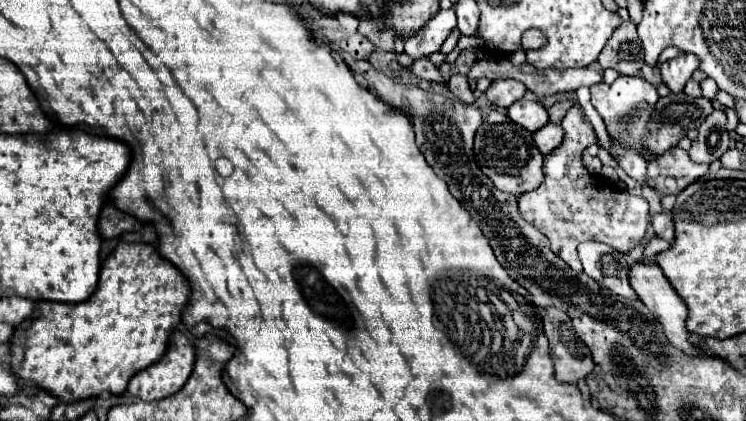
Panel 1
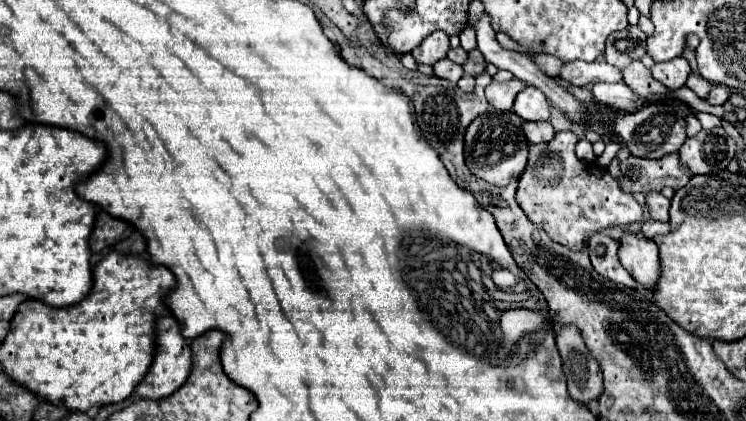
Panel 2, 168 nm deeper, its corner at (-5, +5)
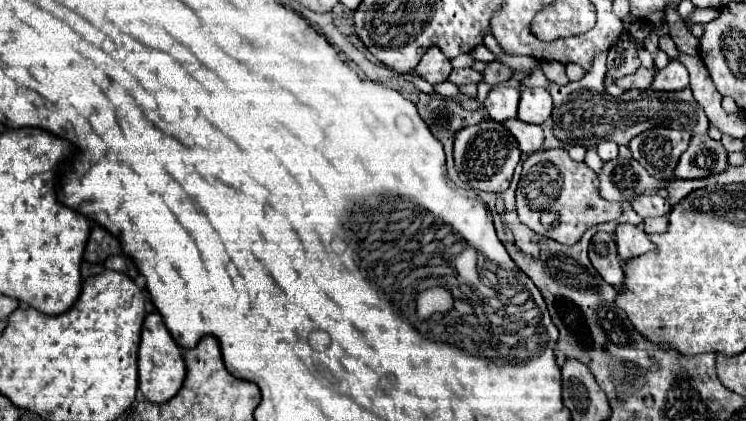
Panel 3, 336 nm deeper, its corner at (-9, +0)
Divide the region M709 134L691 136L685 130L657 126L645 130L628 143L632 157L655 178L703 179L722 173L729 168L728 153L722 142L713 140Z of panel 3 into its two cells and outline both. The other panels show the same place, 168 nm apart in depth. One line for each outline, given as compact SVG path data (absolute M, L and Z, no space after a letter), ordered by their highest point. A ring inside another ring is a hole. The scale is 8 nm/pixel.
M657 126L638 134L627 146L634 160L649 174L661 180L673 180L673 172L681 154L688 149L690 139L691 134L685 130Z
M709 134L691 136L688 149L681 154L673 172L675 179L703 179L722 173L729 168L728 153L722 142L713 140Z

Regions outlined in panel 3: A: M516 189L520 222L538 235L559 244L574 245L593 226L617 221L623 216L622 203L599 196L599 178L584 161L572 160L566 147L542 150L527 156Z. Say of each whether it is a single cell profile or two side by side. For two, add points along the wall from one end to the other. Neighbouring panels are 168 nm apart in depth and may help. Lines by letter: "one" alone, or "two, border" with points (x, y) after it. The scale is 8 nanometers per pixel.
A: one

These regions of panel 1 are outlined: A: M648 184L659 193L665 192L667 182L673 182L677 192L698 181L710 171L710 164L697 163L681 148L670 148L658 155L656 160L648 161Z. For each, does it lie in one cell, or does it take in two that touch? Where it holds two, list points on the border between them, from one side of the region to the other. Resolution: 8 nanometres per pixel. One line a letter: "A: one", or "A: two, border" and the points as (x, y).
A: one

